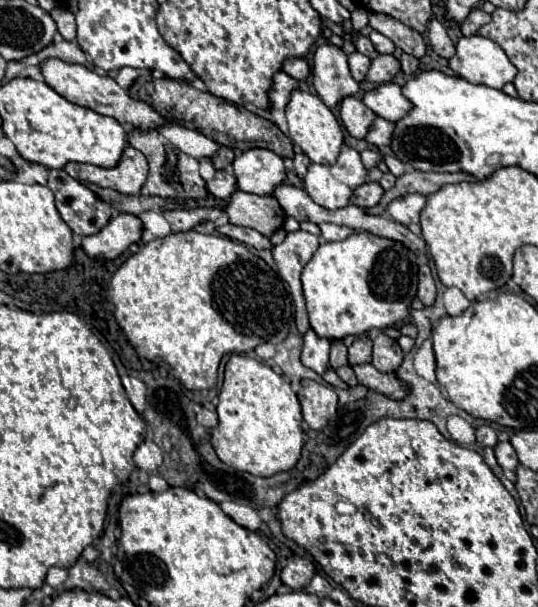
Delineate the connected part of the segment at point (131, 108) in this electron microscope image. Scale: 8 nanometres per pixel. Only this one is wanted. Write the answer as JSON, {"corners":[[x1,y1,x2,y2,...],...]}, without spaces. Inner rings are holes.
{"corners":[[47,58,47,60,41,62,41,74,43,74,45,82,57,94,67,98,69,102,91,108,91,110,95,110,97,114,103,114,103,116,111,116,121,124,129,122,139,130,147,130,147,128,159,128,161,124,168,123,149,104,145,104,141,100,133,100,111,76,99,76,99,74,91,72,89,68,85,68,81,64,69,64,69,62,63,62,59,58]]}

